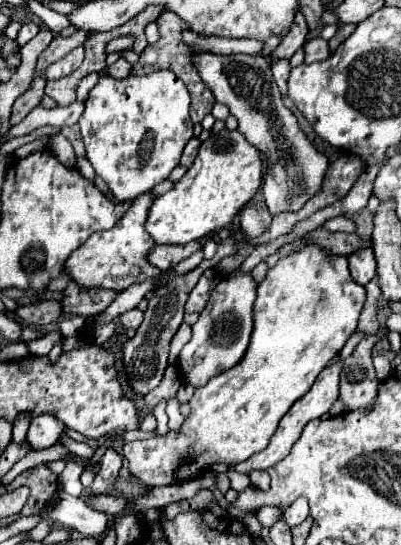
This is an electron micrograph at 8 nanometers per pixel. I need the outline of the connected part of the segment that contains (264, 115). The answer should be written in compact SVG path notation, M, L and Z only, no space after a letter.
M193 53L191 63L215 99L229 107L239 121L239 131L265 157L267 171L263 179L263 197L271 215L281 211L299 211L323 185L329 161L319 153L299 129L295 115L283 105L279 87L273 81L265 55L213 55Z

